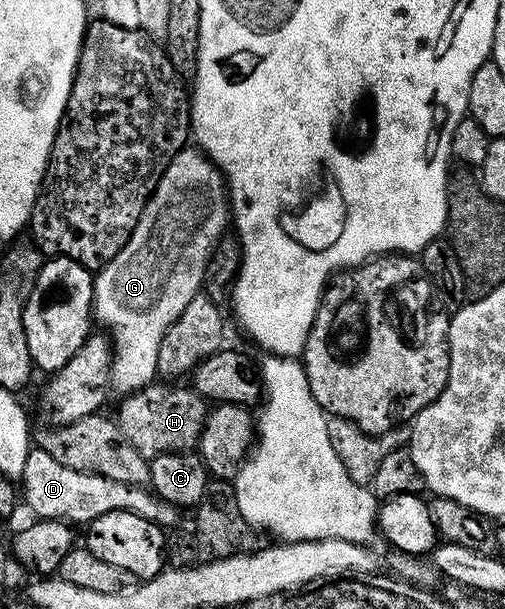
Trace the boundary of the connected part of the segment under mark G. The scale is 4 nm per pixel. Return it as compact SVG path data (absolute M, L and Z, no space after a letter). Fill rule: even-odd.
M186 147L173 156L159 179L155 191L145 205L139 223L131 231L125 246L106 265L96 270L93 279L92 316L106 325L113 346L111 385L118 394L134 393L145 385L154 384L158 376L159 343L183 307L202 292L204 269L214 245L230 228L229 191L220 169L196 147Z

